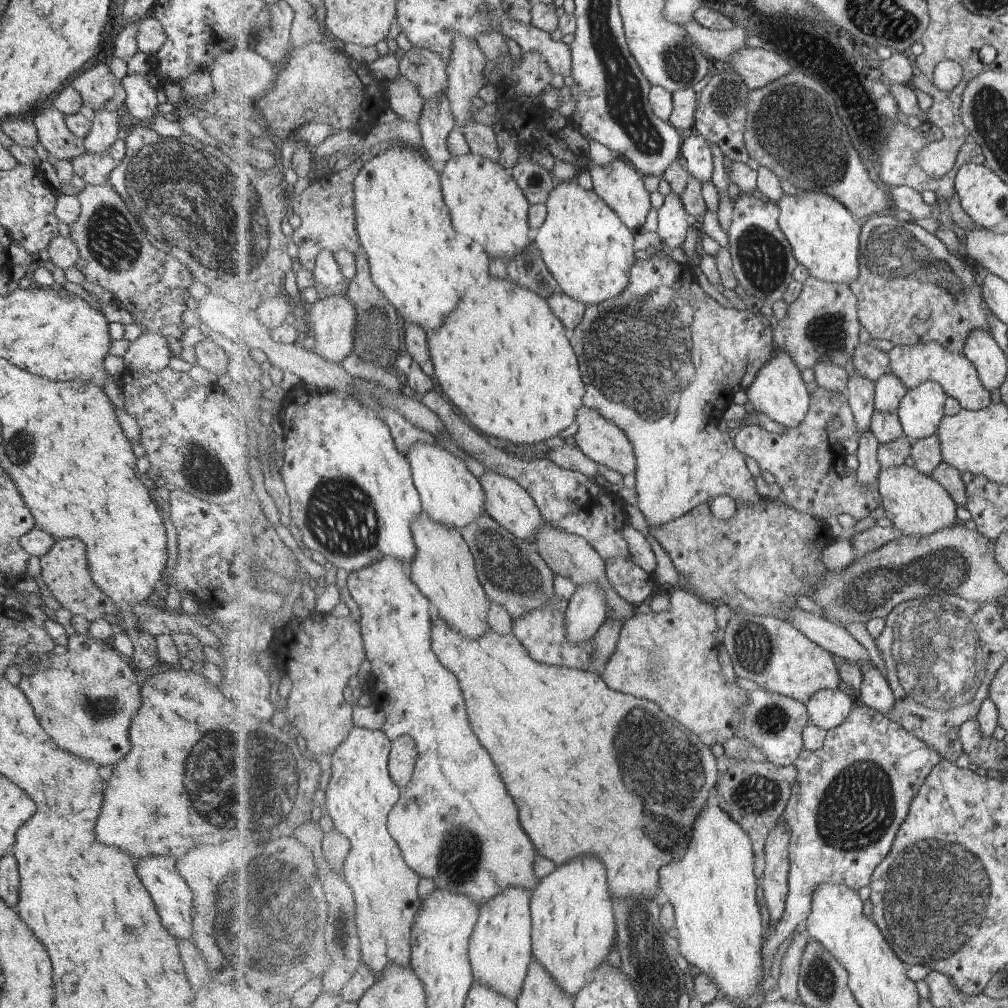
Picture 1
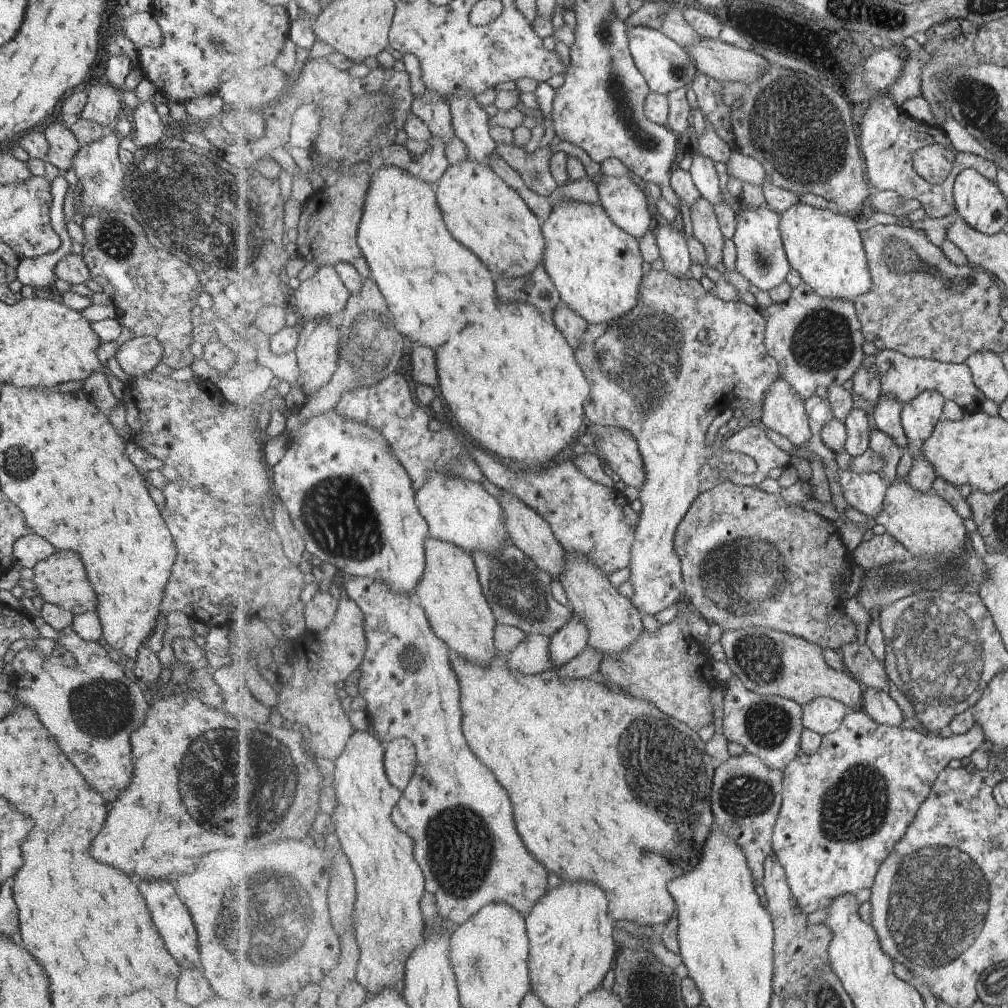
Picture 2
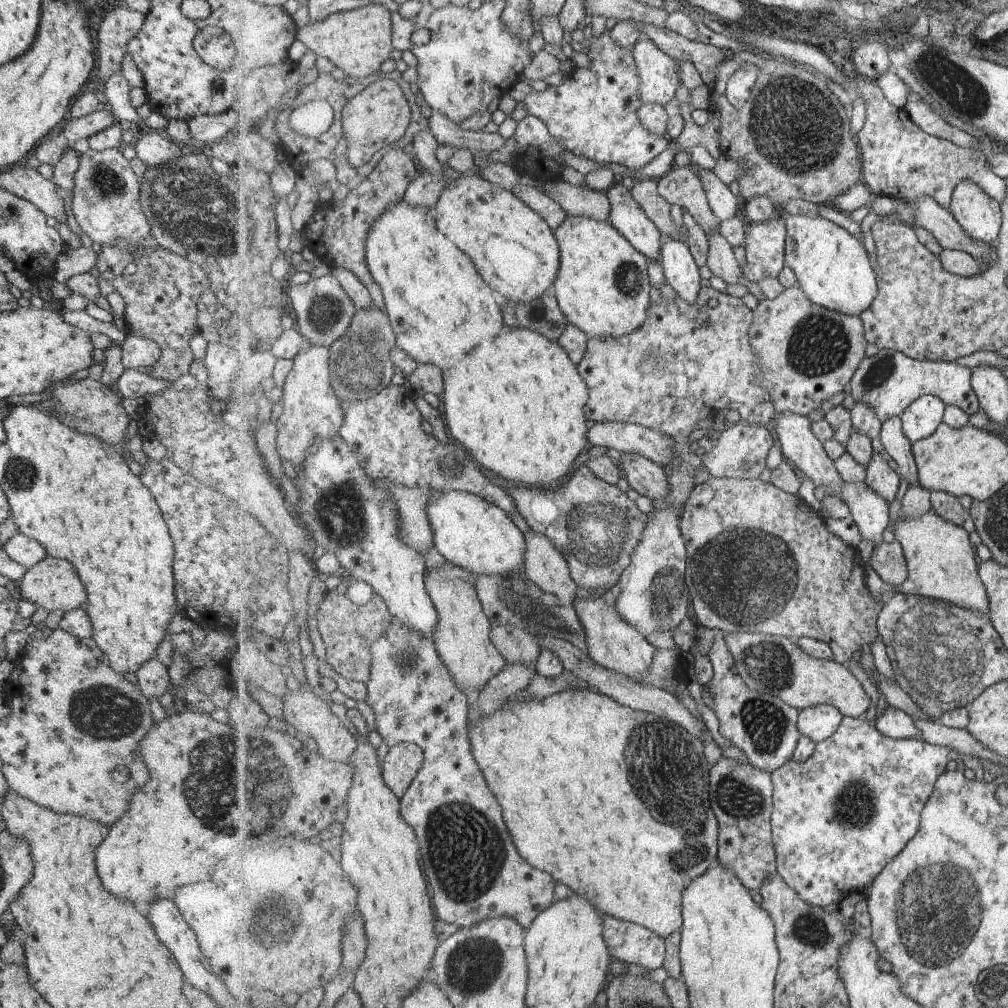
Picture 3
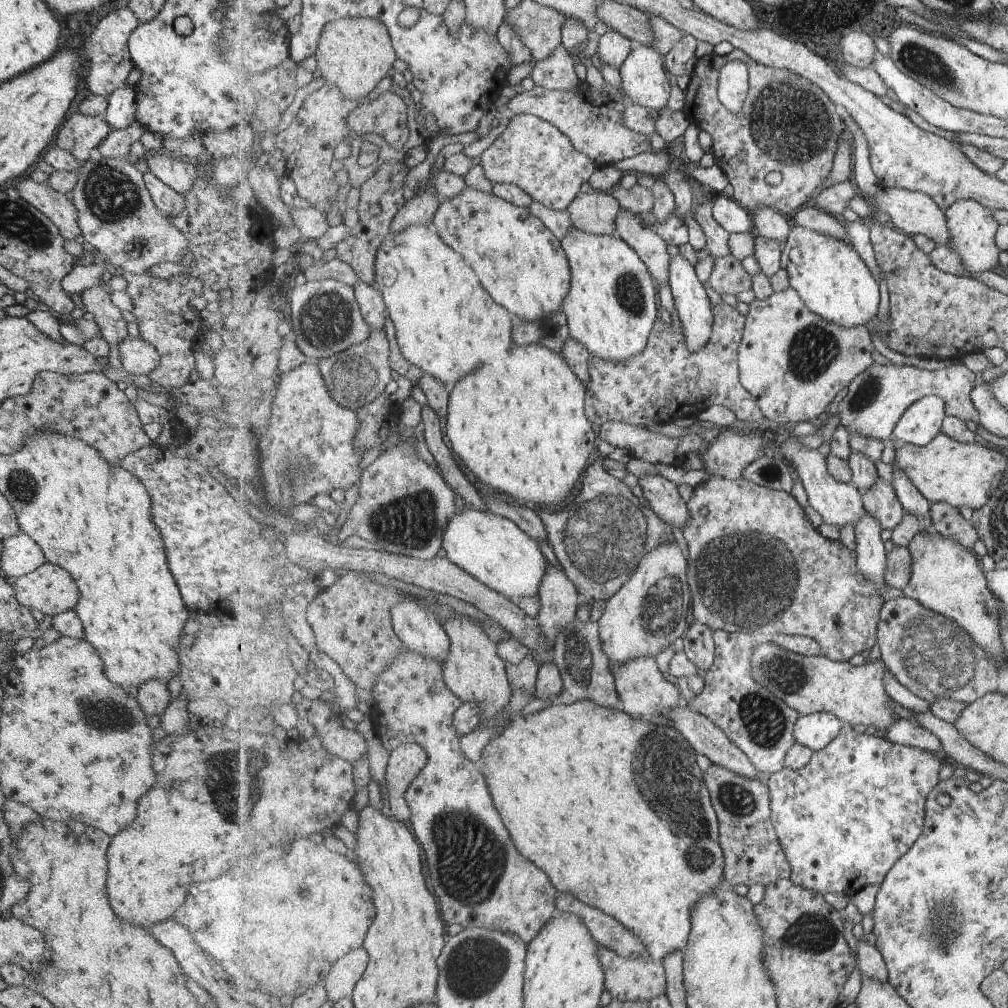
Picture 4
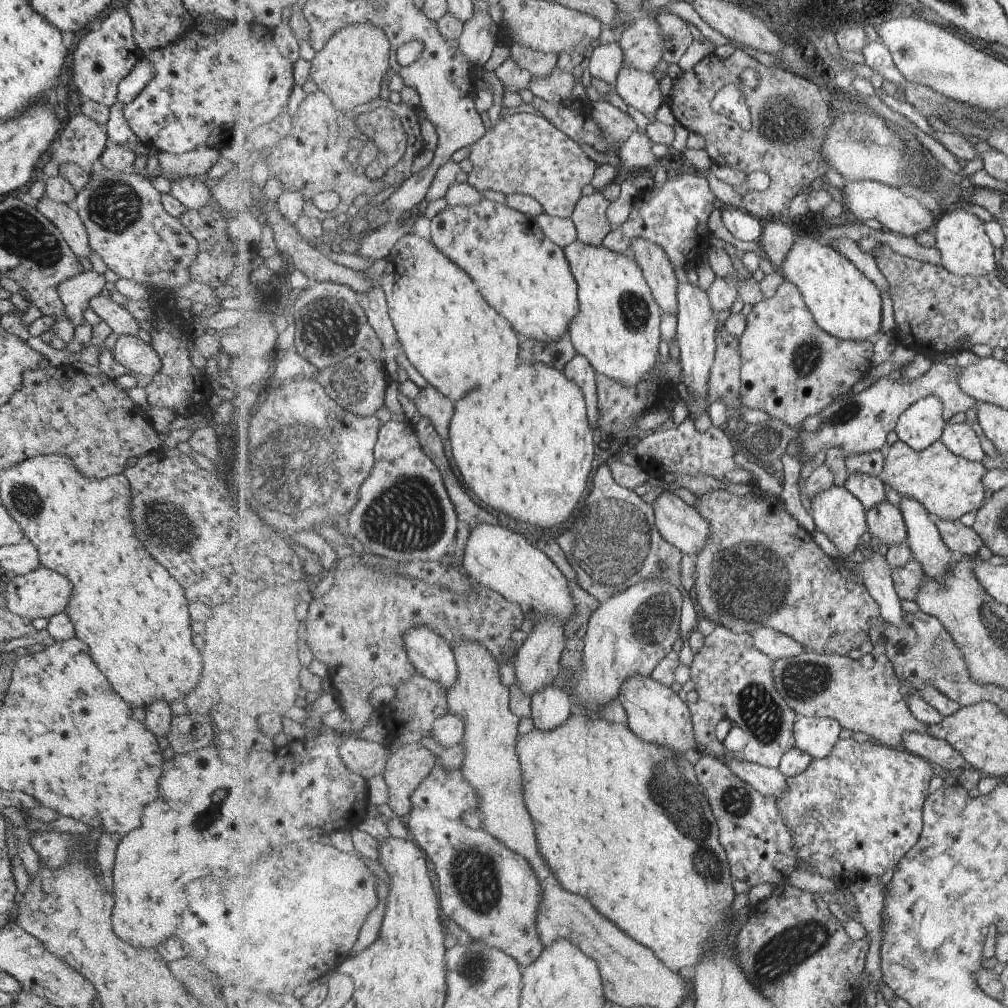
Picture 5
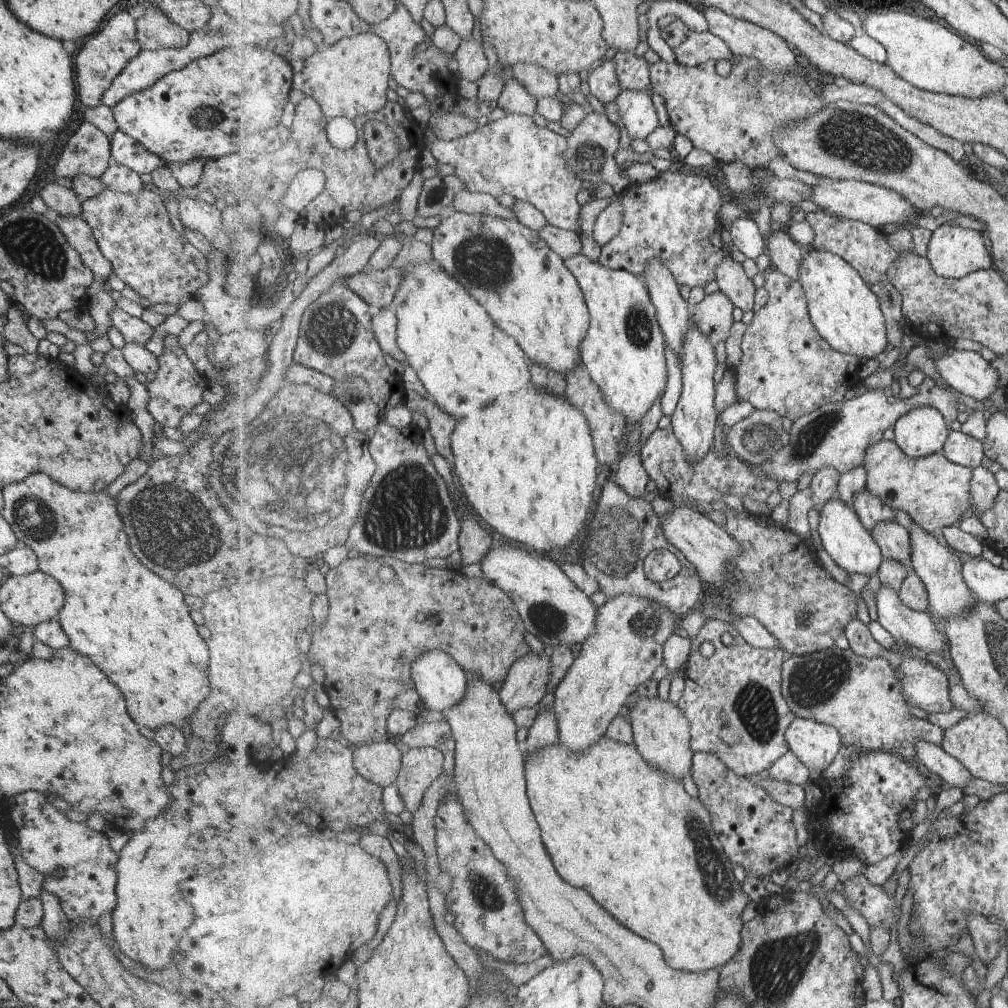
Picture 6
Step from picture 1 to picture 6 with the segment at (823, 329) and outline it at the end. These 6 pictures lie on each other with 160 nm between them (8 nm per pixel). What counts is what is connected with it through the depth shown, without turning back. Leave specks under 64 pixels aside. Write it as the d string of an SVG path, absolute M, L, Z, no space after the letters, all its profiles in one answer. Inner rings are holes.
M772 269L765 278L764 285L769 290L769 302L762 310L754 312L754 319L748 326L742 342L744 353L740 365L735 370L739 400L751 402L755 409L773 410L782 418L788 418L793 422L827 404L842 402L845 394L859 384L858 374L863 360L857 356L837 352L817 332L809 314L807 295L798 280Z

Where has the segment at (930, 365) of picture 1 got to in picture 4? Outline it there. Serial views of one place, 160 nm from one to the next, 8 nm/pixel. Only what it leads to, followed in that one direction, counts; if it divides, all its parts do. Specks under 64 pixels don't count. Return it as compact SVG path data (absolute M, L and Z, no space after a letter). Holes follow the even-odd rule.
M874 362L862 372L848 387L848 393L837 408L840 424L853 433L881 439L883 442L894 438L894 430L903 415L919 399L937 395L946 402L946 414L961 417L965 422L980 422L980 412L972 399L978 375L965 363L951 365L942 370L920 370L913 366L899 364L881 364Z

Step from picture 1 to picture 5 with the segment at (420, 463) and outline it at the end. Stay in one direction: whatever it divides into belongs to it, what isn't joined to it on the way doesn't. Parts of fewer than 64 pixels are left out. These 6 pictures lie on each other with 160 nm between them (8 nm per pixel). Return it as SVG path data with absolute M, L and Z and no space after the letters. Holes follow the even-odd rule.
M479 523L466 540L462 565L466 572L478 585L501 593L514 603L520 604L527 619L534 625L542 622L549 615L557 617L563 624L571 618L575 612L575 602L569 592L568 578L561 572L561 569L543 552L537 544L529 542L519 532L513 532L511 528L491 523Z

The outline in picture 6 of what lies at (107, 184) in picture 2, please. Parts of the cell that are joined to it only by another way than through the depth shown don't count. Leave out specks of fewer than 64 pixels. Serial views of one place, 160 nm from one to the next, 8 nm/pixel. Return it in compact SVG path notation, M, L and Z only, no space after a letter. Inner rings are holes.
M151 185L143 186L139 192L133 194L105 187L100 193L81 203L79 216L89 225L97 248L109 261L112 273L121 279L122 285L126 284L139 296L146 297L151 304L179 304L180 300L189 300L193 297L195 290L201 288L214 271L206 250L185 240L181 234L173 229L161 195Z

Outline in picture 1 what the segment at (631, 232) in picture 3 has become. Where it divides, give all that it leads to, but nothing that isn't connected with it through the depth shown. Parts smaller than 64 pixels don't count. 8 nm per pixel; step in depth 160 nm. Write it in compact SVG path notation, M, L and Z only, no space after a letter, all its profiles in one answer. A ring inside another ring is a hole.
M616 156L616 159L608 167L598 166L592 161L589 161L588 164L581 162L581 166L588 167L594 180L595 192L617 212L621 220L624 220L633 232L641 230L643 224L647 222L651 208L653 208L651 198L649 198L649 190L645 188L645 182L643 182L643 173L637 170L631 161L621 156Z

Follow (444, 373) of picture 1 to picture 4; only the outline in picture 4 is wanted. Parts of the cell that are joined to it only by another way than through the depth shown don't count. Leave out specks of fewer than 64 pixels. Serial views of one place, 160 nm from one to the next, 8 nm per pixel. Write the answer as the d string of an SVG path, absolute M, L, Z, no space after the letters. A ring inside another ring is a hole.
M513 344L501 360L483 364L457 382L449 402L447 436L480 482L507 494L510 500L552 509L555 504L568 502L567 496L575 490L600 440L586 413L587 392L587 384L573 372L562 353L539 344Z

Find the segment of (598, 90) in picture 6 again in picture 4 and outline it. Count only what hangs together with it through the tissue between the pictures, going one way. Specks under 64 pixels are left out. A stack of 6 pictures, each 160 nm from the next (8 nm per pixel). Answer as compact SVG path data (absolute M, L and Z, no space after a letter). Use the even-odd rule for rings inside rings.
M611 28L598 40L597 54L601 61L620 69L635 45L633 40Z

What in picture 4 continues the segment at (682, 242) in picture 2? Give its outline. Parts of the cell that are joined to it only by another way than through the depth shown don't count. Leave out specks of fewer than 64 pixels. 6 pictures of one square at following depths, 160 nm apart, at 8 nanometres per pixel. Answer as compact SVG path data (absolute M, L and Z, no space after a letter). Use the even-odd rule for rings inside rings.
M680 253L673 255L670 260L669 280L672 296L675 297L678 316L681 324L685 327L685 334L688 336L688 347L697 352L702 349L711 338L714 325L714 314L709 294L703 286L703 281L697 274L696 267L689 264L689 260Z

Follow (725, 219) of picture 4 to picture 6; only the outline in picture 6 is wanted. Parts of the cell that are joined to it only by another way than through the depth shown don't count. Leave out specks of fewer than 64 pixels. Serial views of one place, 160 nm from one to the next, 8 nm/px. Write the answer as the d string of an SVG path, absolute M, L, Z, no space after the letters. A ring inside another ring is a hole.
M748 218L737 219L730 225L730 236L733 244L739 248L747 259L756 259L765 251L765 240L755 220Z

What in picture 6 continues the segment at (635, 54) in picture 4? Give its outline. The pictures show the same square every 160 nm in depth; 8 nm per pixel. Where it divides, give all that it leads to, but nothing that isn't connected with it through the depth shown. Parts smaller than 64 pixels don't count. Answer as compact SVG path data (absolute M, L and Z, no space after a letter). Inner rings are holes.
M622 90L616 105L630 138L647 140L659 126L651 90Z

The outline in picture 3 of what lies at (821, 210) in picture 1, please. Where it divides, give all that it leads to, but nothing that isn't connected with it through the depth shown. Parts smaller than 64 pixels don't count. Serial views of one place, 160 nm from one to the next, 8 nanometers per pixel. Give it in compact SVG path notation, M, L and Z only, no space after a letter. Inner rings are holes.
M785 215L788 229L786 265L797 276L798 286L813 304L845 316L861 316L877 299L877 274L864 242L835 222L818 216Z

